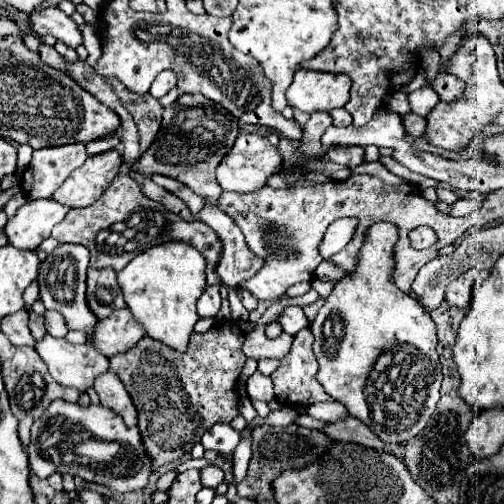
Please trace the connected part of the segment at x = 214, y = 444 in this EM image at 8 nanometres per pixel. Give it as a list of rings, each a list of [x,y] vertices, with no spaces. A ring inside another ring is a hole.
[[[215,423],[203,437],[201,443],[207,449],[215,449],[219,453],[233,453],[235,447],[239,445],[239,431],[235,431],[227,423]]]

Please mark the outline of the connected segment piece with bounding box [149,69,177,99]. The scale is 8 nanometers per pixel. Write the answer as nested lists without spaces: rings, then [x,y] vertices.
[[[167,69],[167,71],[163,71],[163,73],[159,73],[159,75],[155,77],[155,81],[153,81],[149,93],[151,93],[155,99],[159,99],[159,97],[167,95],[167,93],[175,87],[175,81],[177,81],[175,73],[171,73],[171,71]]]

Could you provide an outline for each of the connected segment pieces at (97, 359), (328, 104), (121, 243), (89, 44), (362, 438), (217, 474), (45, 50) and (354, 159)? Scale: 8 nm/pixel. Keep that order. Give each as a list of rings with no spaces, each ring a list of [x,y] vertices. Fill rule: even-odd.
[[[49,333],[35,343],[35,351],[45,361],[55,381],[77,387],[81,393],[93,387],[95,377],[109,367],[109,359],[95,353],[91,345],[71,345],[67,339],[57,339]]]
[[[299,69],[287,89],[287,101],[291,107],[305,113],[329,111],[347,103],[349,89],[351,79],[345,73]]]
[[[119,173],[93,205],[83,209],[71,209],[65,215],[65,219],[53,229],[53,237],[59,243],[73,243],[73,245],[87,247],[91,253],[89,267],[103,269],[109,265],[115,271],[121,271],[133,257],[137,257],[139,253],[155,245],[161,245],[167,241],[183,241],[193,245],[205,257],[207,285],[219,283],[219,275],[215,273],[215,269],[219,265],[223,243],[217,237],[217,233],[199,219],[183,221],[179,215],[163,209],[163,205],[157,205],[155,201],[143,197],[143,193],[139,193],[139,183],[125,173]],[[115,223],[125,223],[127,225],[125,233],[111,233],[111,227]]]
[[[89,23],[79,25],[79,31],[81,31],[81,35],[83,35],[83,45],[85,45],[85,49],[89,51],[87,63],[89,63],[89,65],[95,65],[95,63],[99,61],[99,57],[101,57],[101,41],[99,41],[99,37],[97,37],[93,25],[89,25]]]
[[[355,417],[329,421],[321,431],[327,437],[337,441],[355,441],[359,445],[367,445],[371,449],[383,449],[389,453],[397,453],[397,457],[403,457],[403,451],[399,449],[399,445],[383,445],[383,441],[379,441],[379,437],[375,437],[375,433],[371,433],[371,429],[367,429],[367,425],[363,425]]]
[[[209,465],[205,469],[201,469],[201,481],[205,487],[211,487],[211,489],[217,489],[218,485],[224,480],[224,472],[221,468],[215,467],[215,465]]]
[[[41,41],[41,47],[39,47],[39,55],[41,55],[41,59],[45,61],[45,63],[51,63],[53,67],[57,67],[57,69],[63,69],[63,57],[51,47],[51,45],[47,45],[47,43],[43,43]]]
[[[333,145],[333,147],[327,149],[325,157],[329,161],[333,161],[333,163],[339,163],[339,165],[347,167],[347,169],[353,169],[353,167],[363,163],[363,147],[357,147],[357,145],[349,145],[349,147]]]

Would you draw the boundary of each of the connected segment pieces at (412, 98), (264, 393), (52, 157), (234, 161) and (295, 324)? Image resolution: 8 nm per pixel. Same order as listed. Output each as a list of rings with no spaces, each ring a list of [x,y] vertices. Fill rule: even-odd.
[[[426,85],[408,93],[408,100],[410,108],[414,113],[426,117],[427,113],[438,103],[439,97],[429,85]]]
[[[255,371],[247,379],[247,395],[249,395],[249,399],[259,399],[259,401],[265,401],[265,403],[271,401],[271,399],[275,399],[271,377]]]
[[[61,145],[33,151],[33,159],[23,173],[21,187],[25,195],[33,199],[51,197],[51,193],[69,177],[73,169],[83,165],[87,159],[85,145]]]
[[[249,133],[249,135],[239,135],[235,139],[235,145],[231,151],[223,157],[223,161],[217,165],[217,181],[221,189],[225,191],[237,191],[237,193],[249,193],[253,189],[265,187],[265,181],[279,169],[281,165],[281,153],[275,145],[271,145],[265,137]]]
[[[287,307],[279,319],[279,325],[283,327],[285,333],[297,335],[301,329],[305,329],[309,325],[309,321],[301,307]]]

